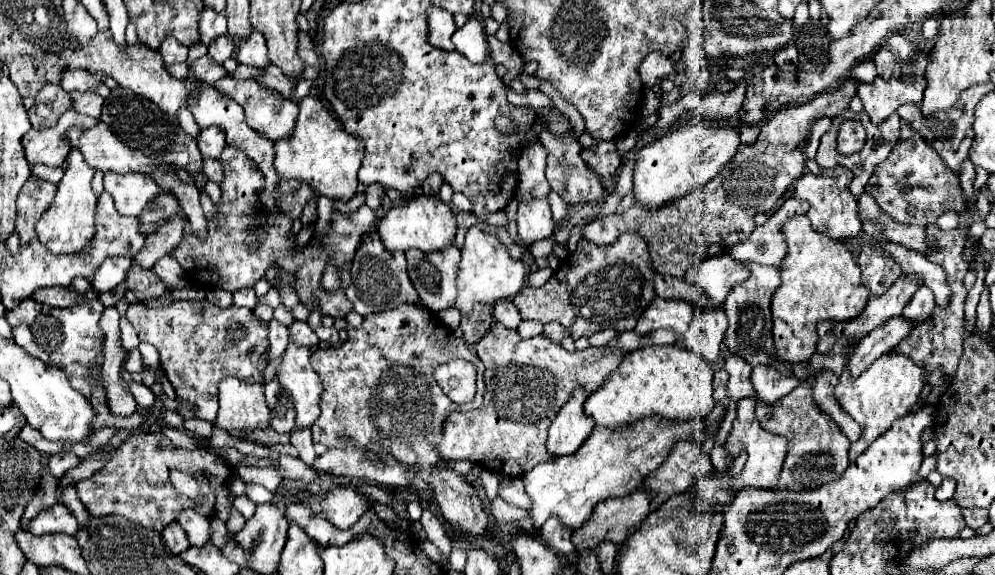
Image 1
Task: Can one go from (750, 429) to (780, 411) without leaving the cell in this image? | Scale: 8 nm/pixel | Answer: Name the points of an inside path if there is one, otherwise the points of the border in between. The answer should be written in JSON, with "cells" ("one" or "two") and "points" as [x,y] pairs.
{"cells":"two","points":[[757,402],[755,412],[760,425],[766,431],[771,431],[776,435],[785,437],[788,442],[788,454],[784,459],[779,476],[779,488]]}

